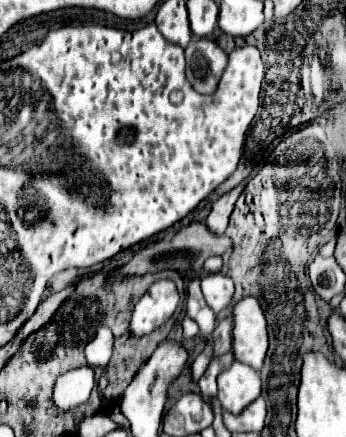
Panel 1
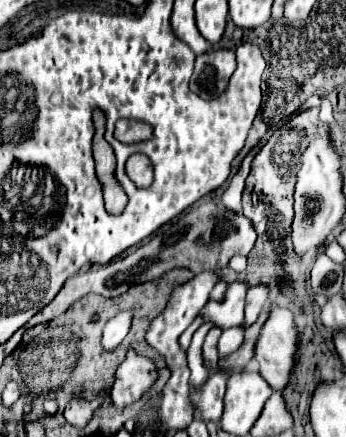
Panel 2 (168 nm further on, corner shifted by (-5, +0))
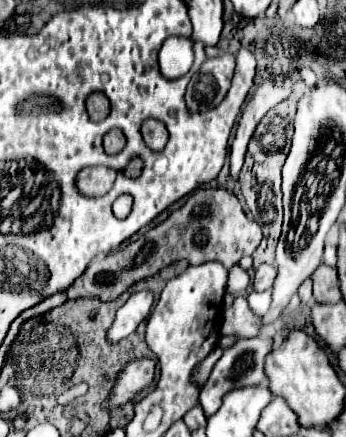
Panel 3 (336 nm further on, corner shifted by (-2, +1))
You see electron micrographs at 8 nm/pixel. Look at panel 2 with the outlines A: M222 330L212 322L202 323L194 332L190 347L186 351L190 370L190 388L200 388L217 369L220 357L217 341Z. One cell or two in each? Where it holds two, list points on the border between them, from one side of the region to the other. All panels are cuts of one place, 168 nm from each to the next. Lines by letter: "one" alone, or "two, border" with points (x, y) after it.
A: two, border (214, 326), (206, 333), (201, 348), (204, 364), (214, 370)

